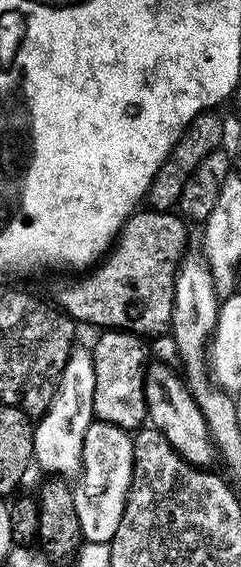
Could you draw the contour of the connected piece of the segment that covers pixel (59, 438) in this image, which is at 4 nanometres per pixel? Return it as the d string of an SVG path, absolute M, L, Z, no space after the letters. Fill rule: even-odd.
M76 345L55 388L55 396L49 405L47 414L34 424L35 457L37 467L51 477L75 477L83 469L83 442L85 433L93 421L93 361L90 350Z

